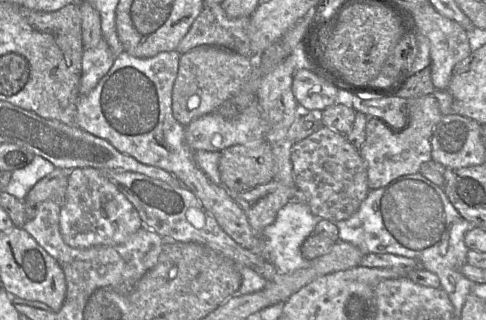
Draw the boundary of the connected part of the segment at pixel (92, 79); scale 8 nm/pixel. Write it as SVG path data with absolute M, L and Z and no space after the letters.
M105 39L97 46L85 49L82 56L82 75L79 84L80 95L88 94L107 74L115 57Z

